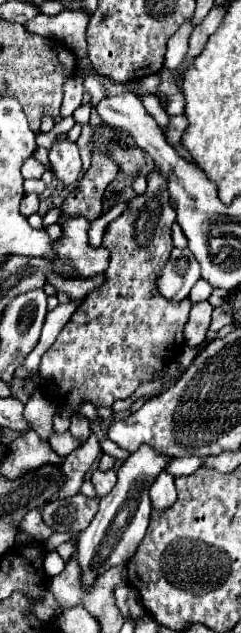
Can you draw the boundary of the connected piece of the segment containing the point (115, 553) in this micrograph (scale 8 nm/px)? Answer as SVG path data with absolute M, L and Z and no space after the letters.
M140 446L140 450L132 452L130 458L118 470L116 486L108 496L100 500L98 514L78 538L78 564L82 566L84 586L92 586L96 574L102 574L102 570L118 564L126 564L136 552L136 548L140 546L140 540L144 538L152 512L148 488L152 480L164 470L164 462L168 462L166 456L156 454L150 446Z

